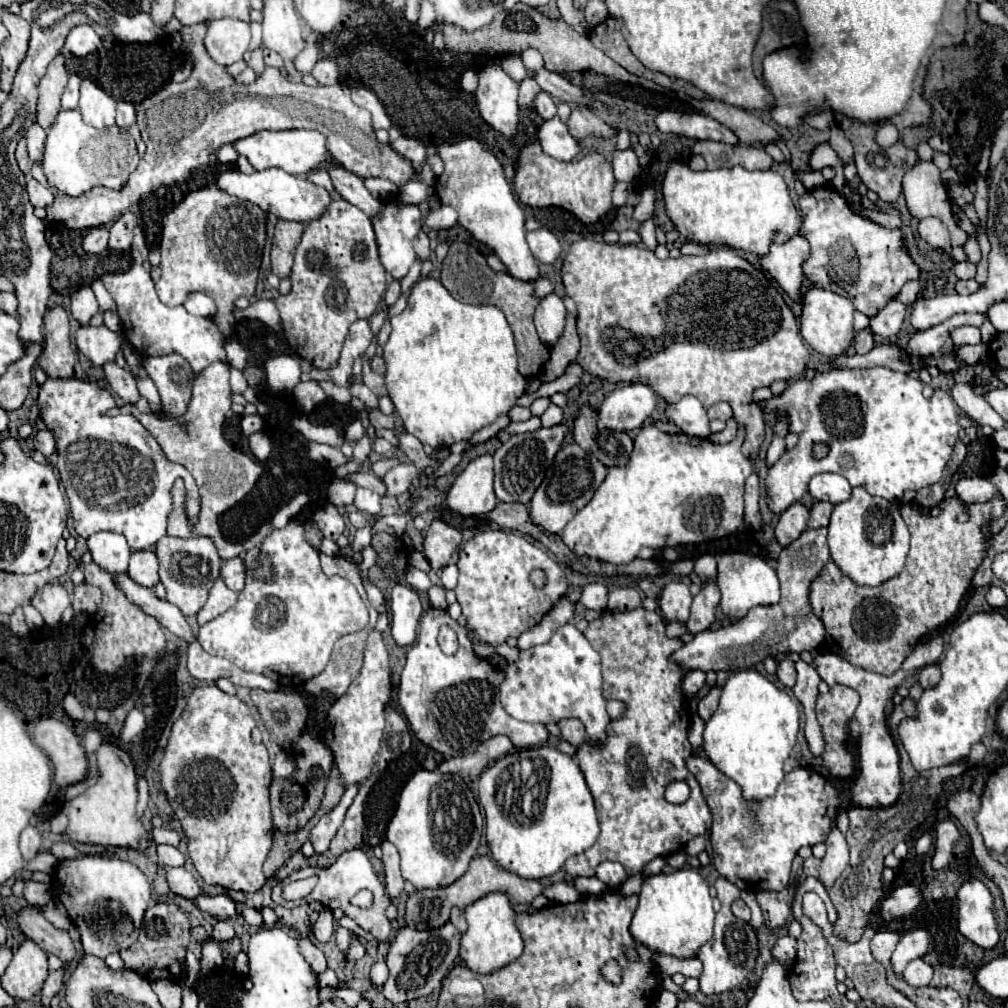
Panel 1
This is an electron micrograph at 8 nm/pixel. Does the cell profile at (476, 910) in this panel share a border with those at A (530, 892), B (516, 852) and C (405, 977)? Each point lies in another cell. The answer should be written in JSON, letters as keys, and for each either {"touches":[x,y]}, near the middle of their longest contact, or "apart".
{"A":{"touches":[492,892]},"B":"apart","C":{"touches":[459,947]}}

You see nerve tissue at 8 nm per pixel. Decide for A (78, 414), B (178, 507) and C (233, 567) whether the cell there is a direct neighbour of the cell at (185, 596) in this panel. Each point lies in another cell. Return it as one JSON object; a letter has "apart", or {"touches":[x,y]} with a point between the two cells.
{"A":{"touches":[159,540]},"B":{"touches":[176,536]},"C":{"touches":[219,569]}}

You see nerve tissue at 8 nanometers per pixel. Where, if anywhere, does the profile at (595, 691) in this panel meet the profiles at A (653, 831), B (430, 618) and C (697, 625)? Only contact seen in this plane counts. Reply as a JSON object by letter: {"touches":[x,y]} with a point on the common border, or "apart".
{"A":{"touches":[600,664]},"B":{"touches":[507,712]},"C":"apart"}

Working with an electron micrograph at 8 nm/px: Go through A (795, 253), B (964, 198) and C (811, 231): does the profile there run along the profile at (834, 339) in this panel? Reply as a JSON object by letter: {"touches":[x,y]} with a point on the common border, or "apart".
{"A":{"touches":[801,293]},"B":"apart","C":{"touches":[837,294]}}

